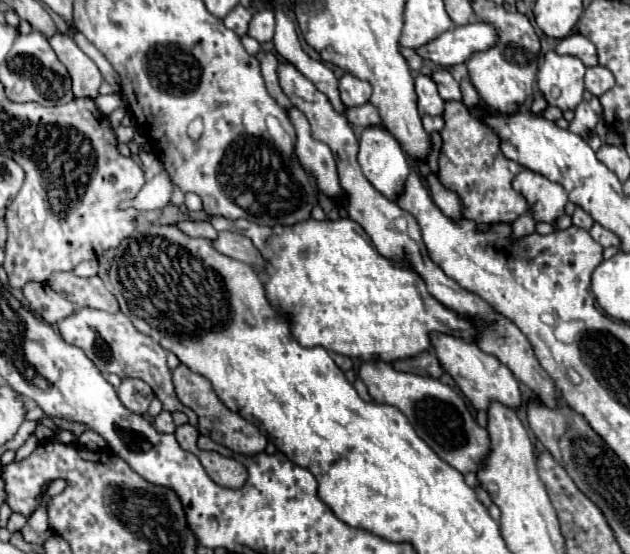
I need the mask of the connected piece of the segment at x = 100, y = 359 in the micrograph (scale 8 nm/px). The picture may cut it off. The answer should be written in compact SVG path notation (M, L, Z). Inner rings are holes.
M89 307L77 309L75 315L59 321L59 333L67 343L81 347L101 373L115 373L121 379L129 375L143 379L147 385L151 385L151 389L155 391L155 397L161 401L165 411L169 413L183 411L189 417L189 423L197 427L195 413L189 407L183 407L173 391L171 371L167 367L167 351L151 337L139 333L127 315L123 315L121 311L115 315L107 315L105 311L95 311Z

